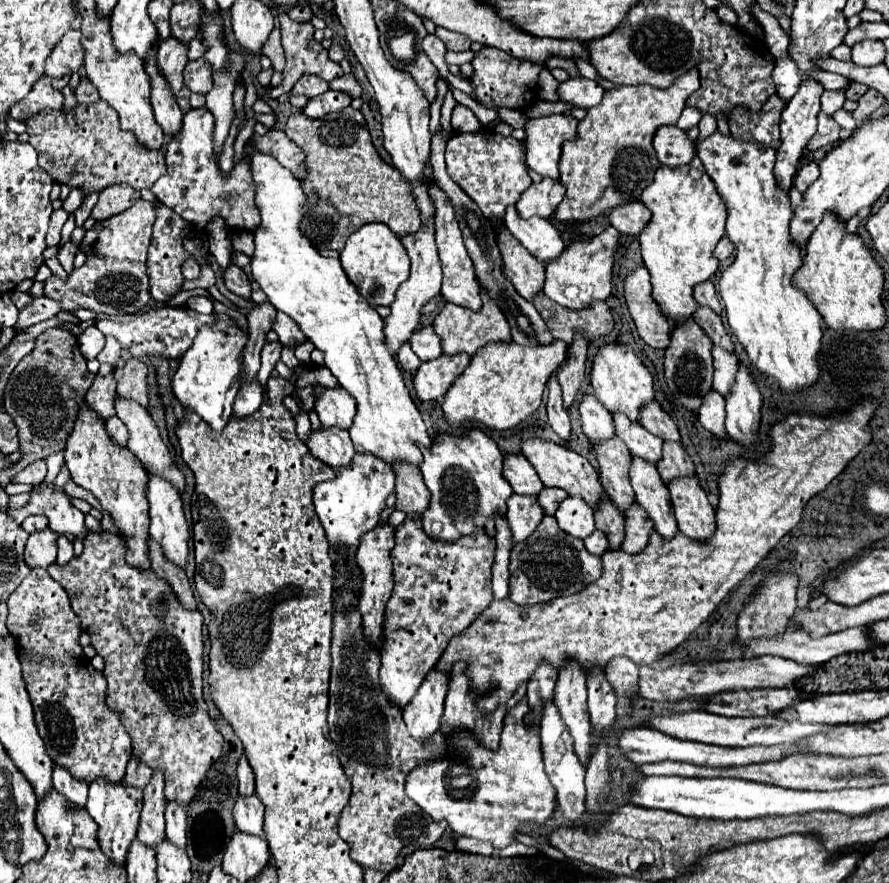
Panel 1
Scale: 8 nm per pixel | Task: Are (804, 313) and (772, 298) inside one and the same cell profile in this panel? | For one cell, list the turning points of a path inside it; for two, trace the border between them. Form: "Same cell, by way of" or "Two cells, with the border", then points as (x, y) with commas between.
Same cell, by way of (788, 312)

